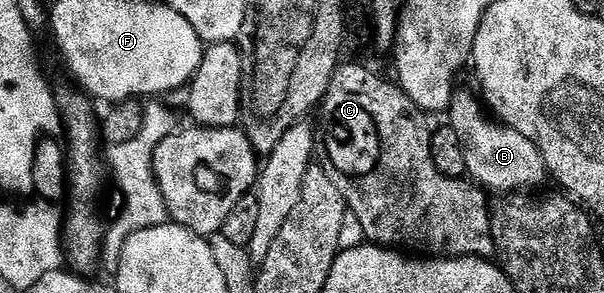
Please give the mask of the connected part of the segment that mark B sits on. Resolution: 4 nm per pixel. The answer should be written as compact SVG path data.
M459 93L454 96L449 108L449 126L456 131L456 137L462 147L466 174L471 174L470 178L487 193L527 193L531 191L530 187L539 187L543 182L548 182L549 172L535 143L529 141L529 137L517 133L517 129L494 118L486 119L483 116L484 108L480 100L476 99L471 95Z

